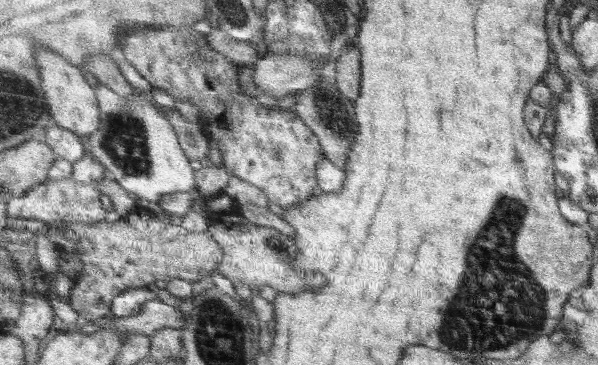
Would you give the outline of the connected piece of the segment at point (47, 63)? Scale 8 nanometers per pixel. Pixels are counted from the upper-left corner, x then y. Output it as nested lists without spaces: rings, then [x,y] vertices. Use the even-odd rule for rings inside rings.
[[[37,46],[37,64],[41,64],[44,95],[48,99],[49,108],[52,109],[54,124],[80,137],[91,136],[99,128],[100,109],[93,88],[81,74],[82,70],[43,46]]]

